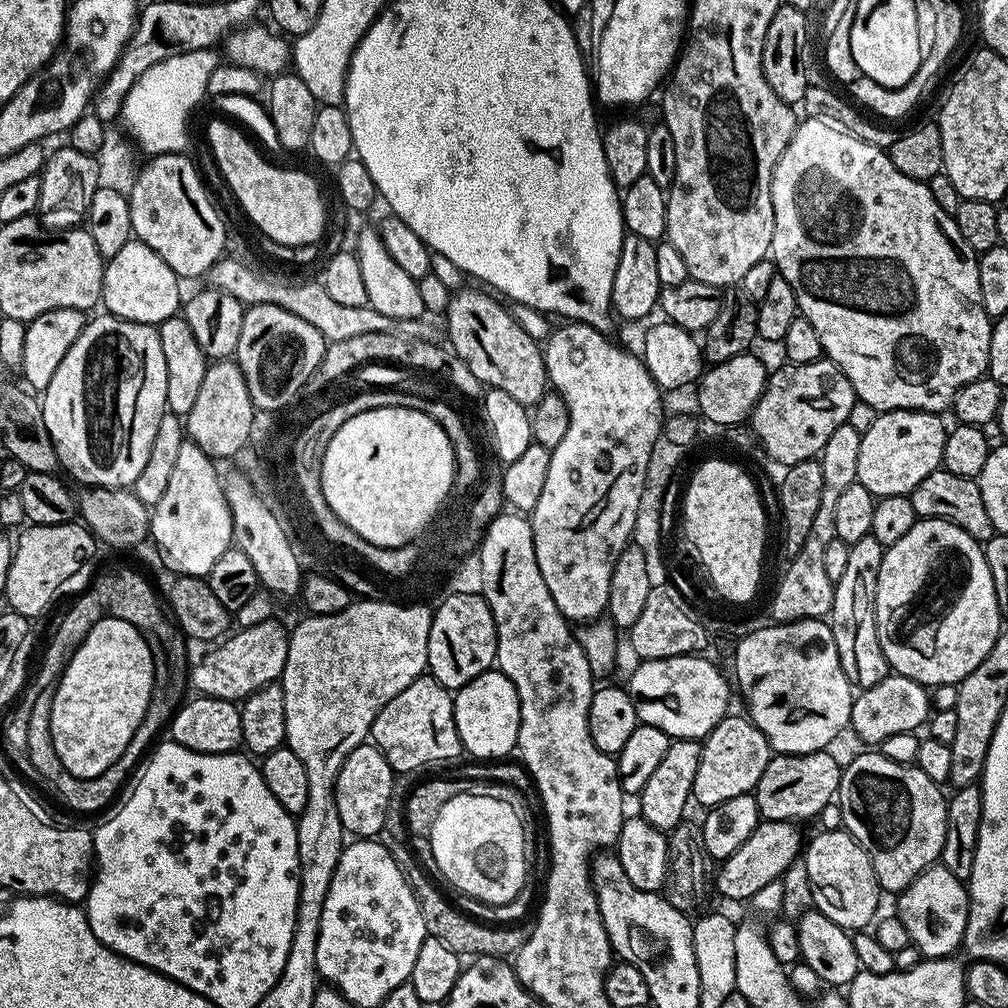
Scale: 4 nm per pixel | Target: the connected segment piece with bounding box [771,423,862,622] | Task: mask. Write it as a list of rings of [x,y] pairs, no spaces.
[[[847,423],[838,426],[838,430],[834,430],[830,438],[826,438],[826,446],[818,457],[822,466],[822,506],[818,506],[818,514],[814,514],[814,526],[810,526],[810,538],[806,538],[798,555],[787,561],[788,569],[785,570],[784,577],[776,588],[776,597],[772,600],[773,621],[819,620],[827,617],[832,611],[834,581],[826,578],[825,551],[827,544],[836,539],[834,506],[846,490],[846,486],[857,483],[861,435],[862,433]]]

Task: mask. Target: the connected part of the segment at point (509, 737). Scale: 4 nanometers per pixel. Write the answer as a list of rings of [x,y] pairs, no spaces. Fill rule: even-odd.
[[[498,670],[478,674],[466,686],[455,689],[454,722],[465,753],[480,760],[496,760],[499,756],[513,755],[520,729],[520,703],[514,682]]]

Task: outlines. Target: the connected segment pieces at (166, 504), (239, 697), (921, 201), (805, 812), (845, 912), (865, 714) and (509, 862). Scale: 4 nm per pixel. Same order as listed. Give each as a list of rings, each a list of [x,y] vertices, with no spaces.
[[[185,439],[182,450],[176,459],[170,482],[166,486],[166,494],[162,494],[162,499],[160,499],[151,509],[150,540],[153,540],[153,542],[156,543],[156,548],[160,551],[161,562],[172,571],[172,574],[179,574],[181,576],[198,576],[201,578],[207,577],[209,570],[214,566],[214,562],[218,562],[218,558],[222,558],[222,554],[226,554],[226,550],[233,547],[234,541],[232,538],[232,515],[230,514],[230,506],[226,502],[226,494],[224,493],[221,473],[216,473],[215,467],[217,468],[217,465],[214,463],[212,457],[207,456],[207,454],[205,454],[205,452],[193,442],[193,440]]]
[[[273,618],[258,622],[249,628],[240,628],[236,633],[233,631],[227,638],[221,639],[213,647],[217,647],[213,652],[206,653],[193,666],[192,684],[197,688],[195,691],[201,696],[242,702],[254,694],[254,690],[277,683],[284,674],[290,635],[289,629],[284,629],[278,621],[279,619]]]
[[[807,118],[801,119],[782,158],[778,158],[778,166],[774,166],[772,201],[774,238],[770,259],[776,263],[778,275],[786,282],[790,282],[790,290],[794,290],[799,315],[807,318],[810,326],[814,326],[814,331],[818,333],[824,347],[824,356],[833,360],[842,370],[842,374],[850,378],[850,386],[854,386],[857,401],[868,403],[878,414],[907,408],[911,412],[944,414],[944,411],[947,413],[951,409],[954,398],[962,386],[979,380],[987,373],[994,320],[986,314],[982,306],[978,254],[970,250],[962,234],[958,234],[955,216],[946,214],[946,210],[942,210],[942,206],[934,202],[934,194],[930,194],[927,183],[906,178],[906,174],[902,174],[902,170],[894,166],[885,149],[870,142],[862,142],[829,124]]]
[[[831,751],[807,752],[801,756],[773,755],[762,778],[754,789],[756,805],[761,820],[790,820],[801,822],[816,816],[828,803],[837,799],[840,790],[841,761],[831,756]]]
[[[843,827],[820,832],[809,844],[807,841],[802,864],[803,860],[808,884],[812,887],[811,903],[816,910],[847,930],[867,929],[877,919],[876,907],[880,904],[882,889],[874,874],[874,862],[870,862],[870,854]]]
[[[889,674],[878,682],[878,686],[863,689],[853,699],[851,731],[856,731],[860,740],[865,740],[865,745],[879,746],[886,738],[894,734],[906,734],[923,729],[930,719],[934,705],[928,701],[929,689],[925,685],[914,682],[905,676]]]
[[[462,794],[458,798],[450,798],[450,802],[438,810],[438,818],[434,818],[430,837],[432,860],[437,870],[458,891],[484,904],[510,903],[523,890],[524,879],[528,876],[528,860],[524,857],[524,824],[520,816],[517,809],[506,806],[506,802],[498,802],[498,798],[478,794]]]

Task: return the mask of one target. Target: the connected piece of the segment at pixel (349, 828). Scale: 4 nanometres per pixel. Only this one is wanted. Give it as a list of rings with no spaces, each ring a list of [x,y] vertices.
[[[371,742],[359,744],[342,762],[334,786],[334,802],[338,806],[338,818],[342,818],[345,833],[356,838],[376,838],[385,831],[388,820],[388,803],[392,800],[394,773],[390,762]]]

